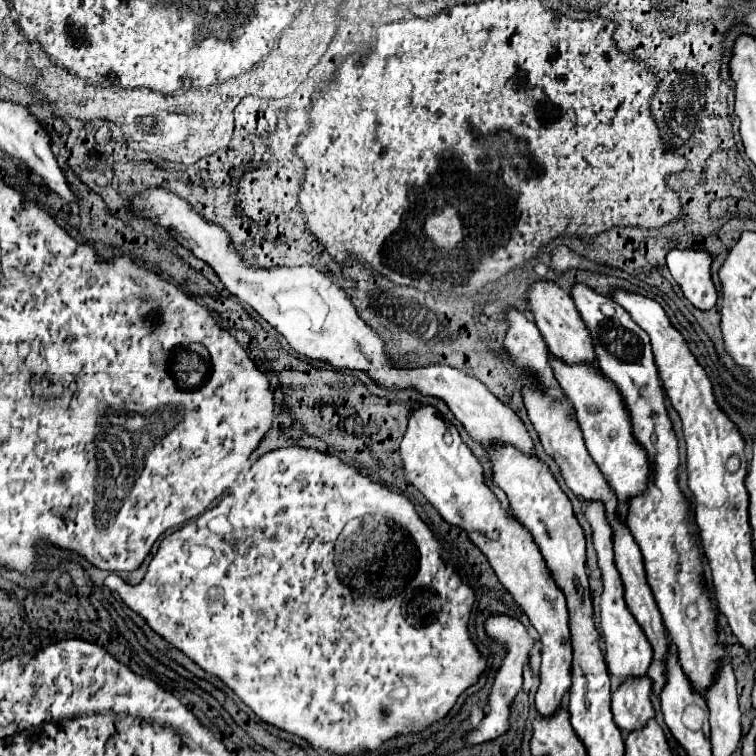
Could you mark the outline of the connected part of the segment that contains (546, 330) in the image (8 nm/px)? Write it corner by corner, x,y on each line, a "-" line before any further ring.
535,282
535,284
531,284
531,290
529,290
529,306
533,310
535,324
541,330
541,334
555,358
559,358
567,364
585,362
585,364
597,366
597,356
595,356
591,334
587,330
581,314
577,312
569,292
561,290
555,282

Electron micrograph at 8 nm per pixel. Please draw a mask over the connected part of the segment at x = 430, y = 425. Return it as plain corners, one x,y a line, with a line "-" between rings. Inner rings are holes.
421,406
409,418
409,428
401,442
401,458
407,480
435,506
441,518
467,532
469,540
487,556
499,582
513,596
513,600
527,614
529,622
541,636
541,684
535,696
537,712
547,718
553,716
563,702
563,696
571,688
571,630
569,610
565,596
555,584
545,558
535,546
527,528
517,518
501,508
501,502
483,482
483,468
461,440
457,428
443,420
433,406
-
449,432
453,442
445,442
443,436

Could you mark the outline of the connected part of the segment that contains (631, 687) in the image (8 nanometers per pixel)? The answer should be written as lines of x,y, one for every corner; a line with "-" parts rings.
647,676
637,680
629,678
615,690
611,700
611,712
617,728
623,734
641,730
655,716
649,694
651,694
651,680

